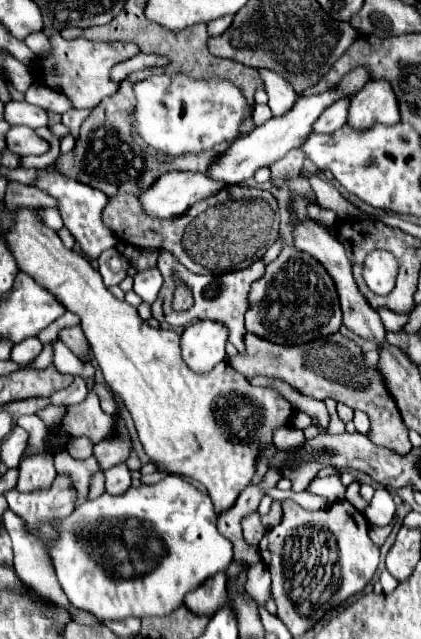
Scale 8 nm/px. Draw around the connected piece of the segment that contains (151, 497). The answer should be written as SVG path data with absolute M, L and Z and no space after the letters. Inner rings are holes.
M166 476L162 482L154 484L154 486L140 486L140 488L128 488L124 494L120 496L110 496L110 494L102 494L96 500L86 500L84 504L76 506L74 512L60 520L58 524L58 538L50 544L50 558L52 558L52 566L56 572L56 578L64 590L64 594L68 596L70 604L78 610L84 610L92 616L96 616L100 622L104 620L124 620L130 616L136 618L144 618L144 616L166 616L168 612L174 612L182 602L184 596L188 592L192 592L194 588L198 588L208 576L214 576L216 572L224 572L228 568L228 564L232 562L232 544L230 540L226 540L218 528L216 528L216 512L212 506L212 500L198 492L192 484L188 484L184 478L180 476ZM128 516L136 516L140 520L148 520L152 524L152 528L156 528L156 532L160 532L160 540L164 540L164 560L160 560L160 564L156 564L156 568L152 568L152 572L144 572L144 576L132 576L132 578L124 578L124 580L112 580L108 576L108 570L112 568L112 564L116 564L116 560L120 560L120 556L124 556L124 552L128 552L125 544L122 544L120 538L110 538L104 544L98 544L96 538L92 545L88 545L85 539L86 526L96 526L100 524L108 524L110 520L120 520L120 518L128 518Z

